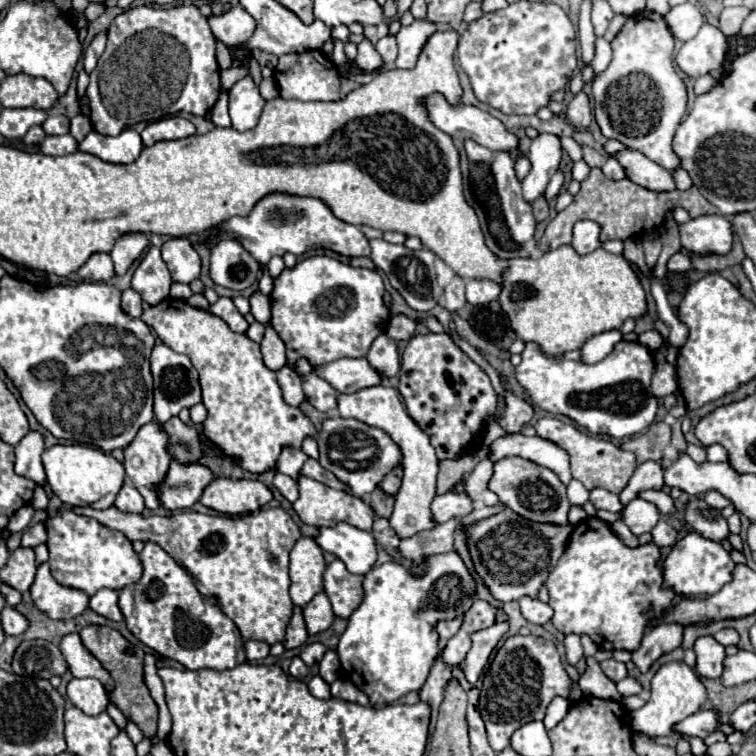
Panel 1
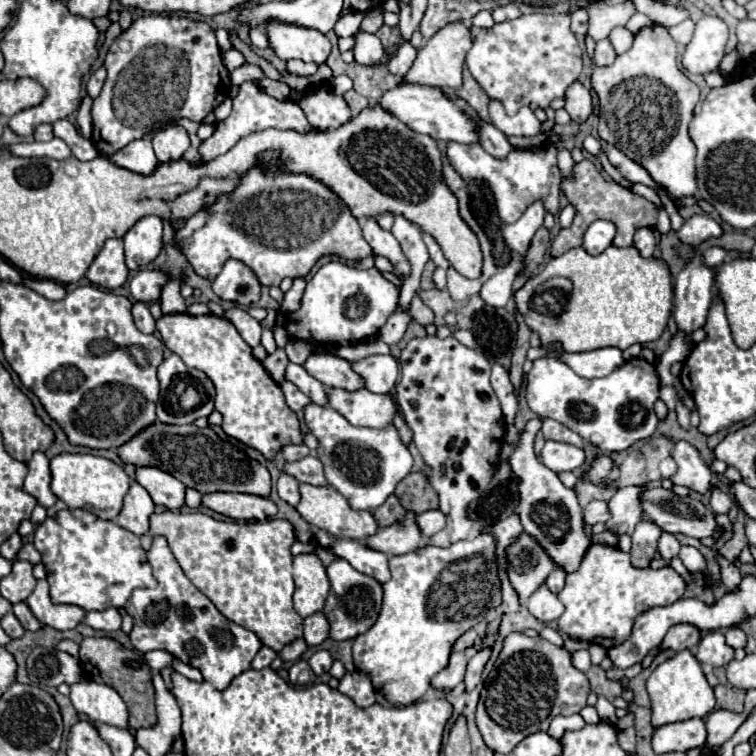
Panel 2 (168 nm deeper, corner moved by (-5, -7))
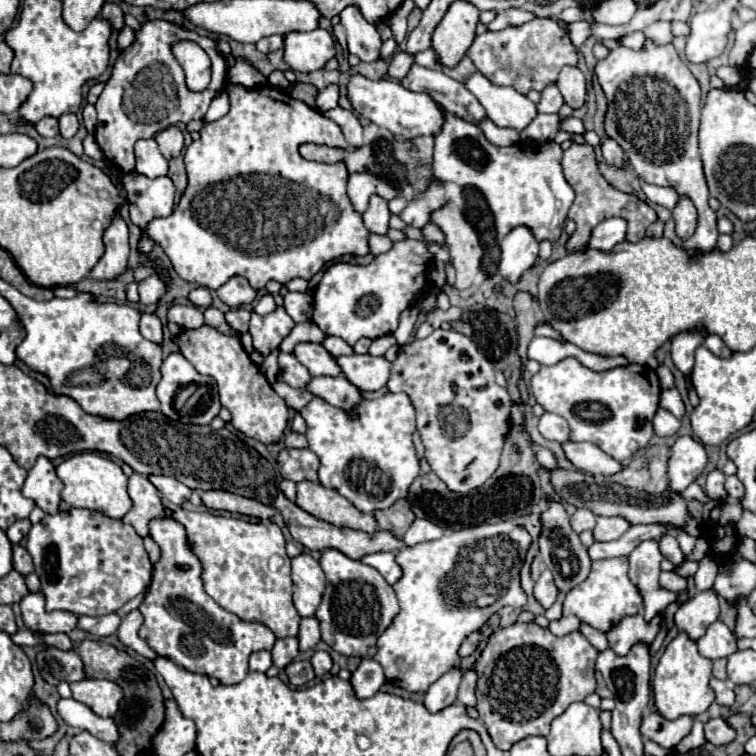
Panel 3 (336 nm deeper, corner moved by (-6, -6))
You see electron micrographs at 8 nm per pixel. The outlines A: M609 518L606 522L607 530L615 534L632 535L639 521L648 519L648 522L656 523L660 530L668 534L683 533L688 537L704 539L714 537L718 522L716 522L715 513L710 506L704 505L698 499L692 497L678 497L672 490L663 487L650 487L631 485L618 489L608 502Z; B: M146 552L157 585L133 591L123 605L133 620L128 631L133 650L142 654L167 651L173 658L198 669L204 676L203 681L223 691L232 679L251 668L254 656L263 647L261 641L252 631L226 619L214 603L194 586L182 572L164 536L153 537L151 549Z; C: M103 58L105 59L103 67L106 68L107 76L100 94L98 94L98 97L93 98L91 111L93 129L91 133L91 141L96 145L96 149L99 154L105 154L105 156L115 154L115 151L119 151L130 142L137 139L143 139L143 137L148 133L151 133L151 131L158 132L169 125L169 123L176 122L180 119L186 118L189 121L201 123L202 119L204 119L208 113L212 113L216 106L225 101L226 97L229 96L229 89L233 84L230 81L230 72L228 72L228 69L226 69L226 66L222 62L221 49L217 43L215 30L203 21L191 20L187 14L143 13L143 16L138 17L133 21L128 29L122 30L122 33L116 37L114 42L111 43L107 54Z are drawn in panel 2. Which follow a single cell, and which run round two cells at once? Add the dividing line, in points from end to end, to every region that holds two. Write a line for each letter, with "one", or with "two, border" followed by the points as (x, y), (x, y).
A: two, border (645, 488), (640, 493), (643, 517)
B: one
C: one

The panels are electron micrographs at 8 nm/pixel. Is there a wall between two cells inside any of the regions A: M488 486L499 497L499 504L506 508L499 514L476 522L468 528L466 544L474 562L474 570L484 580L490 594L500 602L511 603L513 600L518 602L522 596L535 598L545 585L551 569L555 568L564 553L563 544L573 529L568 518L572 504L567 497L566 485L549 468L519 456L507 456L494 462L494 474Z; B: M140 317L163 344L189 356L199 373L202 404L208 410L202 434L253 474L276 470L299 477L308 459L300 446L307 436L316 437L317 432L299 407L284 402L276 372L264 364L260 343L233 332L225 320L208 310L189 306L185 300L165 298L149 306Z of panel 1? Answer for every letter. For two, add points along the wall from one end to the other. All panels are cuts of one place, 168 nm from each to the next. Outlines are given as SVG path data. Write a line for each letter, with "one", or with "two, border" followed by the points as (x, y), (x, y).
A: two, border (506, 507), (532, 521), (554, 523), (560, 526), (569, 525)
B: two, border (299, 448), (286, 445), (278, 455), (275, 469)

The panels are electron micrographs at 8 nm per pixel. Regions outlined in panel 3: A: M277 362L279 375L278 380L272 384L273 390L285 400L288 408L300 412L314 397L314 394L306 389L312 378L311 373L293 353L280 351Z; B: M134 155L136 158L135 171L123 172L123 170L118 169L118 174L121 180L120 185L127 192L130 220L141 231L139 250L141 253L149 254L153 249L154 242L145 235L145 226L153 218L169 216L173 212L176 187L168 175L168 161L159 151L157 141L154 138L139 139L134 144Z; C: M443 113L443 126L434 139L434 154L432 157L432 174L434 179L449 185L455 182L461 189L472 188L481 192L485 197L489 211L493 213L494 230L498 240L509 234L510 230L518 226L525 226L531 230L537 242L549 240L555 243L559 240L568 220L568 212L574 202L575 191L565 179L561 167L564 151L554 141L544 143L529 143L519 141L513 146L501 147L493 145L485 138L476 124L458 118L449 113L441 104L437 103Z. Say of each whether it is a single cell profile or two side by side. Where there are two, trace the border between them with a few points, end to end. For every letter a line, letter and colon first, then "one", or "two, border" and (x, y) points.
A: two, border (278, 380), (285, 381), (292, 387), (305, 389)
B: two, border (135, 171), (151, 178), (167, 175)
C: one

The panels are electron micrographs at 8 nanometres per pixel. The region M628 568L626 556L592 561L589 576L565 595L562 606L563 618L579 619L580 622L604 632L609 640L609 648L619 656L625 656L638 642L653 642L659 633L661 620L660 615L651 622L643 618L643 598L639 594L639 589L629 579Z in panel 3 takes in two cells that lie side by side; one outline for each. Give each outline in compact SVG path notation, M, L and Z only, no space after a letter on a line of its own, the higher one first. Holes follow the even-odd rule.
M626 556L592 561L586 580L565 595L562 606L563 618L573 617L601 632L608 632L611 630L611 625L624 616L642 613L643 598L639 594L639 589L629 579L628 568L629 562Z
M642 613L624 616L611 625L611 630L604 632L609 640L609 648L614 654L625 656L638 642L650 643L659 633L660 615L647 622Z

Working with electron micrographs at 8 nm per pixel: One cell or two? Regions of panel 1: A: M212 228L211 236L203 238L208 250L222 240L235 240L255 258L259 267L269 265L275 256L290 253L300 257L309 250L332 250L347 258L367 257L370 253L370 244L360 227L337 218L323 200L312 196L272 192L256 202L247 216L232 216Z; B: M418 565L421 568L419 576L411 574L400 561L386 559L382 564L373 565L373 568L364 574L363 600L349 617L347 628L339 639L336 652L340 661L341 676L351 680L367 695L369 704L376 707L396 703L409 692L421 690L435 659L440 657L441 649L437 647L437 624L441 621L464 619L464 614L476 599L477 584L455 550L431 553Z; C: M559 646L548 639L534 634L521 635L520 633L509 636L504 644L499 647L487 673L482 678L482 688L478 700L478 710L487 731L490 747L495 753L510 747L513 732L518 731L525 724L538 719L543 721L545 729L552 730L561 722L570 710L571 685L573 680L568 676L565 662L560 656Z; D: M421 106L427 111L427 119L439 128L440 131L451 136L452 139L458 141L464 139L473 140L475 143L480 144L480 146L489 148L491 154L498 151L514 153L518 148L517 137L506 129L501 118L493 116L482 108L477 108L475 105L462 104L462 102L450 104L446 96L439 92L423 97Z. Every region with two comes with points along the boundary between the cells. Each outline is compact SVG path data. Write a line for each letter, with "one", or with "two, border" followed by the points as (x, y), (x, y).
A: one
B: one
C: two, border (568, 699), (557, 696), (545, 709), (542, 720)
D: one

